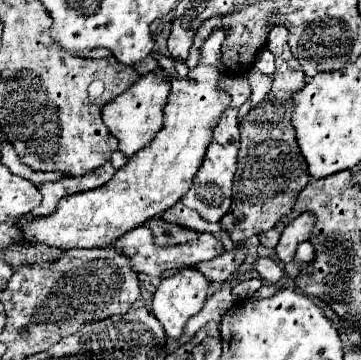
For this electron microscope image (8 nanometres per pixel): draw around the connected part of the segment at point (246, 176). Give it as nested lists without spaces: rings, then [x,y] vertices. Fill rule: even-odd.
[[[274,25],[268,33],[266,47],[276,57],[272,91],[268,93],[268,99],[260,103],[260,107],[250,109],[250,113],[240,121],[240,157],[234,177],[234,201],[228,215],[224,215],[220,221],[234,243],[270,231],[282,217],[292,211],[298,193],[310,183],[308,165],[300,153],[292,127],[292,97],[306,85],[306,75],[290,51],[288,27]]]

